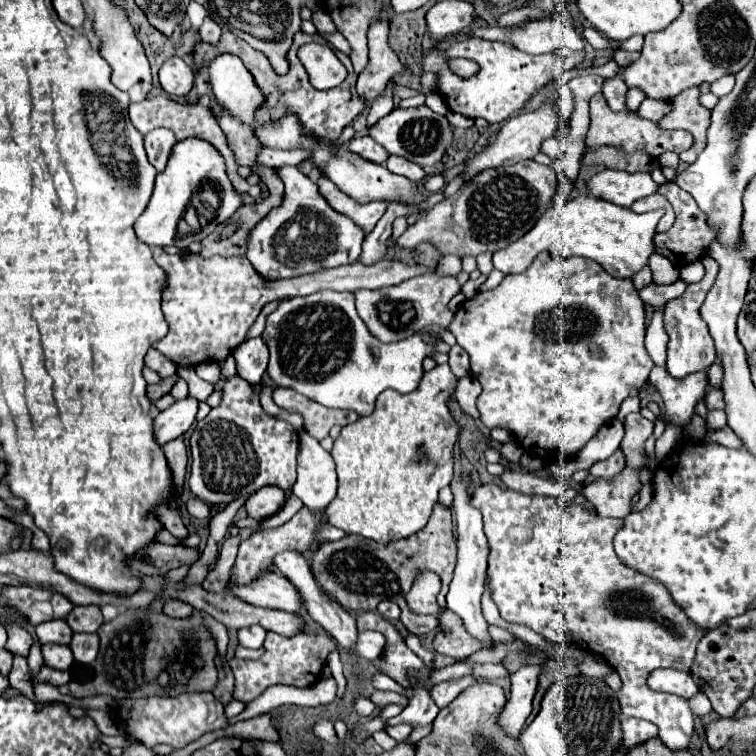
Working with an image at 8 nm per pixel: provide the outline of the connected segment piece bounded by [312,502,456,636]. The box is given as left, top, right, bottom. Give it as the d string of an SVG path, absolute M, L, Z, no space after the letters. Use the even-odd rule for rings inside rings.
M436 502L434 512L426 524L424 530L416 532L410 538L402 540L392 540L388 544L380 544L356 534L344 536L342 540L336 542L324 542L316 552L312 560L312 572L316 574L318 584L322 590L338 600L338 604L346 610L358 610L358 612L374 612L378 602L382 600L392 600L402 608L402 624L408 628L408 632L422 636L426 632L432 632L438 626L436 616L420 616L414 614L404 596L408 594L414 576L418 570L436 570L438 576L442 578L442 590L438 594L438 604L446 606L444 598L448 592L448 584L452 580L456 564L456 538L452 534L452 512Z

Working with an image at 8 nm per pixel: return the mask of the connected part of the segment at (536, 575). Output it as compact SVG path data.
M482 484L470 498L470 504L478 508L484 518L484 532L492 550L488 560L488 588L500 616L508 622L528 626L556 644L574 644L582 650L600 654L622 678L622 690L618 692L622 714L654 722L660 730L660 740L670 750L686 750L694 732L694 716L688 702L674 694L650 690L646 678L656 668L690 670L696 644L704 632L696 632L696 628L688 624L688 618L672 604L672 598L662 584L648 580L648 576L618 560L612 538L622 520L604 520L578 504L562 508L550 496L526 496L516 490L500 488L498 484Z

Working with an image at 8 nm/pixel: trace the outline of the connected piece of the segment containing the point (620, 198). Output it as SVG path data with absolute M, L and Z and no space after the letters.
M602 170L588 182L590 194L608 200L618 206L632 206L636 200L654 194L660 184L652 180L648 172L620 172L620 170Z

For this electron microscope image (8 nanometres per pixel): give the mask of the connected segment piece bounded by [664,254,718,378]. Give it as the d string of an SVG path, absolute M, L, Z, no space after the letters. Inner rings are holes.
M702 256L700 262L706 268L706 274L700 282L696 284L688 284L686 292L680 298L674 298L666 304L666 314L664 314L664 330L668 334L668 362L666 362L666 370L670 376L674 378L684 378L692 372L704 372L710 364L714 364L716 360L716 352L714 352L714 342L710 338L708 332L708 324L700 318L700 306L708 294L708 290L714 286L716 276L718 276L718 264L712 256Z

